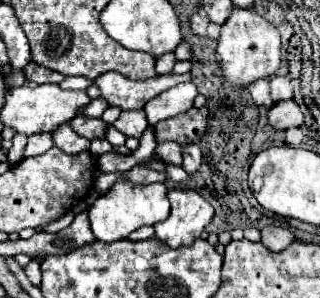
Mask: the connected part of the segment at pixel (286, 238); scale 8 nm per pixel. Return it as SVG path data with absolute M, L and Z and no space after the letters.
M267 226L261 230L261 244L271 252L285 250L293 240L295 236L283 226Z

